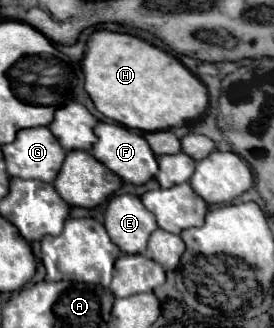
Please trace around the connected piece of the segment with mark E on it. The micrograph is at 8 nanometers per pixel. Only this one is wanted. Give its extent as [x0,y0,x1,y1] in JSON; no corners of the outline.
[105,194,157,254]

